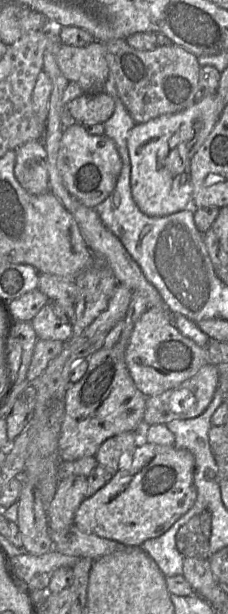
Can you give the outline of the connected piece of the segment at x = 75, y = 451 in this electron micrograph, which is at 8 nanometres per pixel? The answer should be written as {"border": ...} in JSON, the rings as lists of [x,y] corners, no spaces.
{"border":[[[135,293],[123,319],[124,329],[117,344],[113,348],[102,347],[88,358],[88,368],[83,377],[75,384],[70,384],[65,396],[65,416],[58,440],[58,457],[60,461],[75,461],[84,457],[94,456],[100,445],[107,439],[134,431],[143,422],[147,397],[134,384],[125,363],[125,350],[136,322],[147,310],[146,300]]]}

